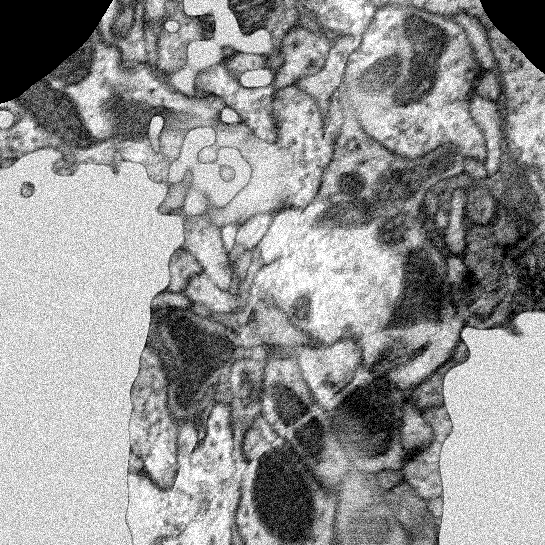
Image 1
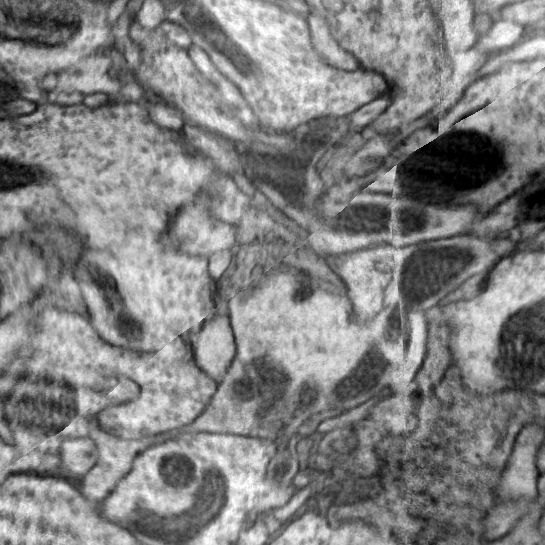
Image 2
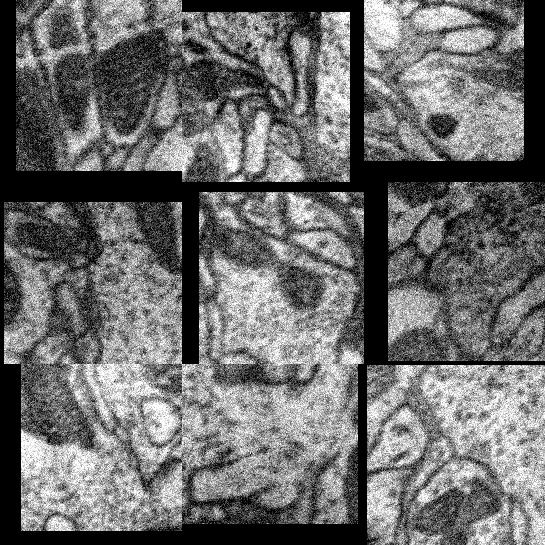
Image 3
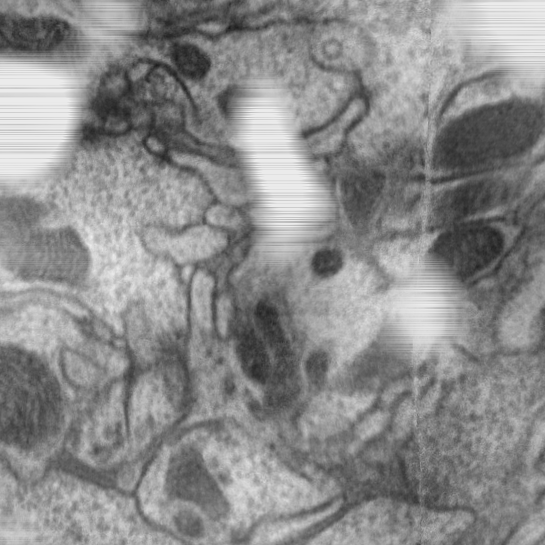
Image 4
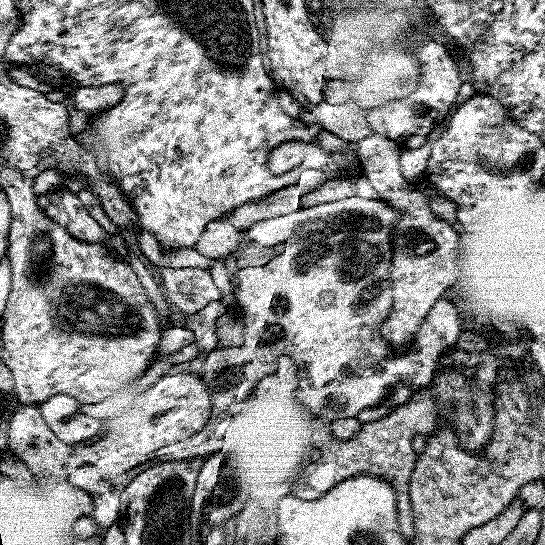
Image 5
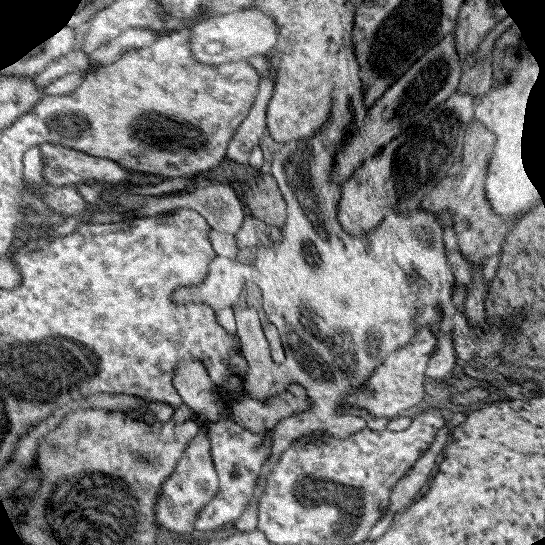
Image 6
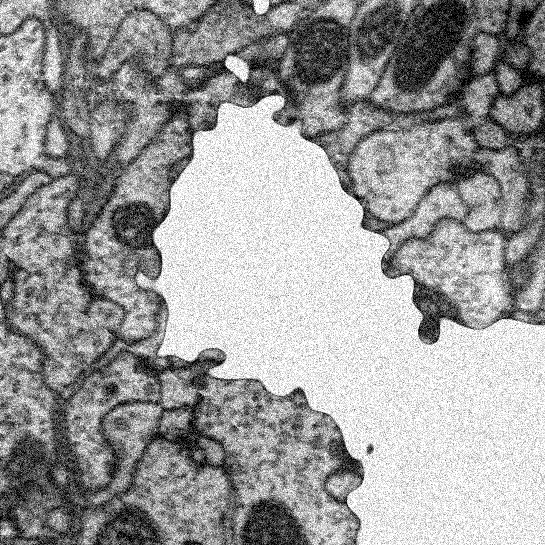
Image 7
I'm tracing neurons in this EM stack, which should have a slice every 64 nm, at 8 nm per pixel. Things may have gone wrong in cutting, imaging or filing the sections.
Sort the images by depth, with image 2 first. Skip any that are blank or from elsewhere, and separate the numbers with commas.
2, 1, 3, 4, 6, 5, 7

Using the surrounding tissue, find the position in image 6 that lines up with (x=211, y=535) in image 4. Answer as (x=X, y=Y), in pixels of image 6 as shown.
(x=358, y=522)

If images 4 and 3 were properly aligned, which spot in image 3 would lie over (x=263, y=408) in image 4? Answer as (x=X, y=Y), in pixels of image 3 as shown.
(x=206, y=57)

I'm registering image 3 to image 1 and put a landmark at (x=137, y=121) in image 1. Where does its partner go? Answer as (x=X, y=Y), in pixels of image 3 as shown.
(x=56, y=414)

